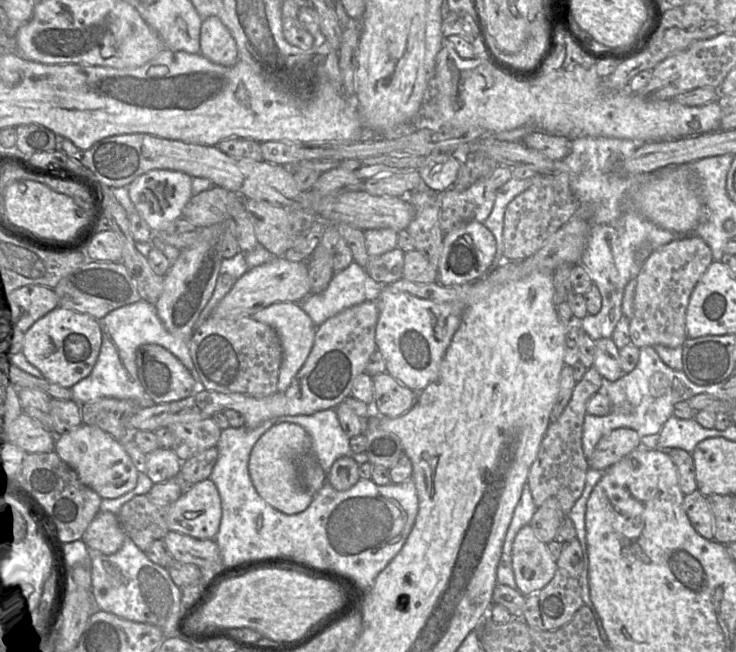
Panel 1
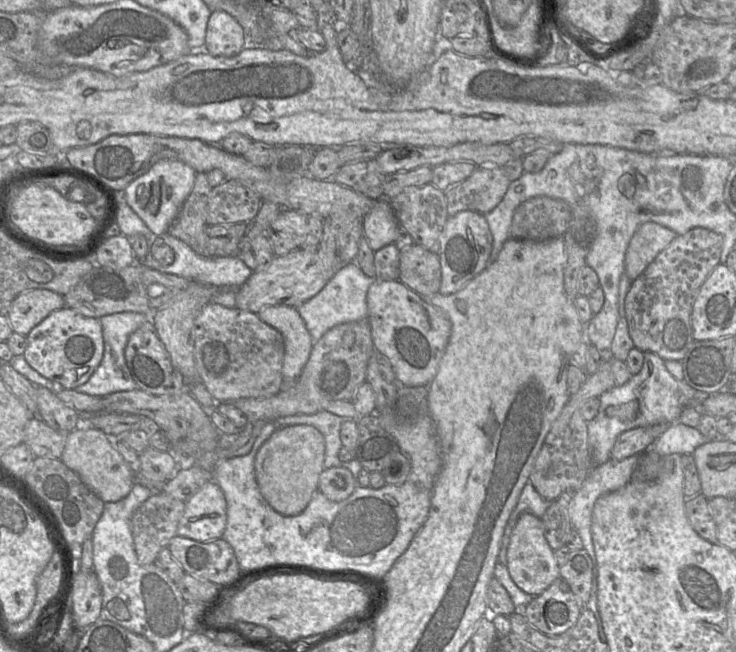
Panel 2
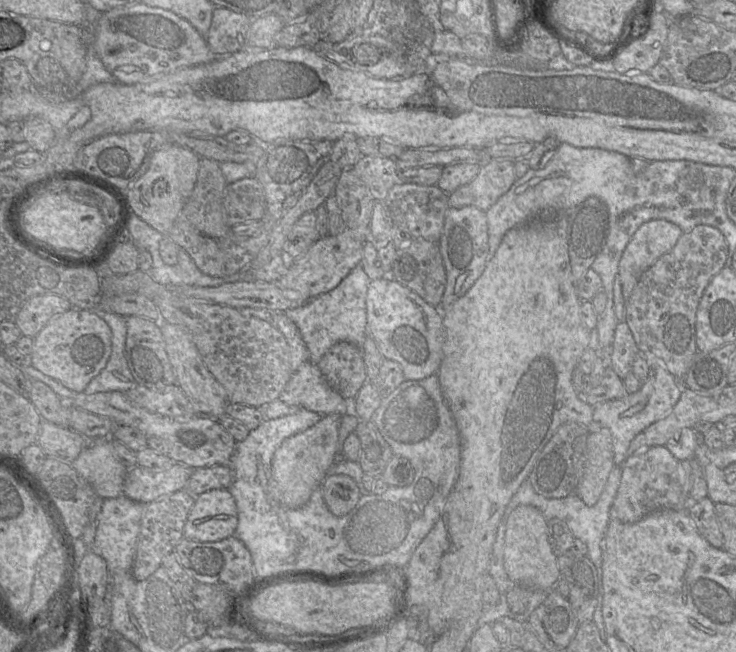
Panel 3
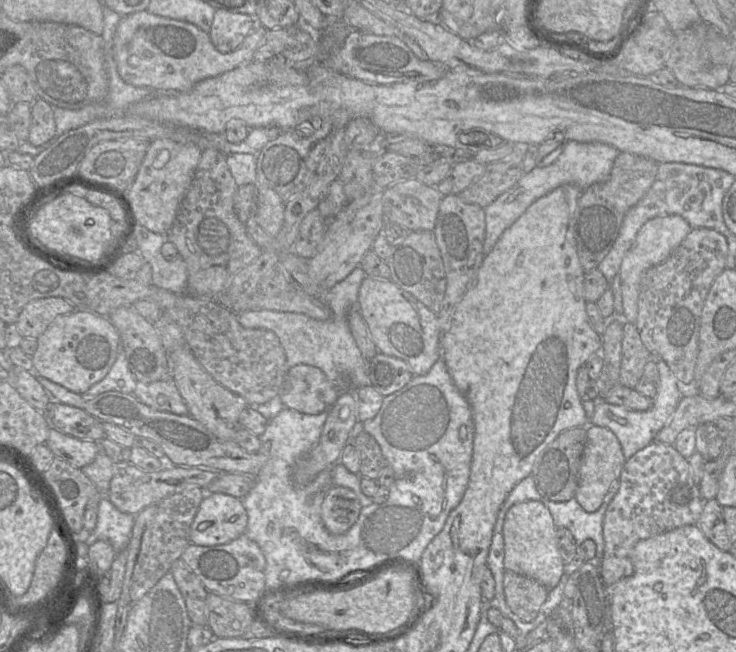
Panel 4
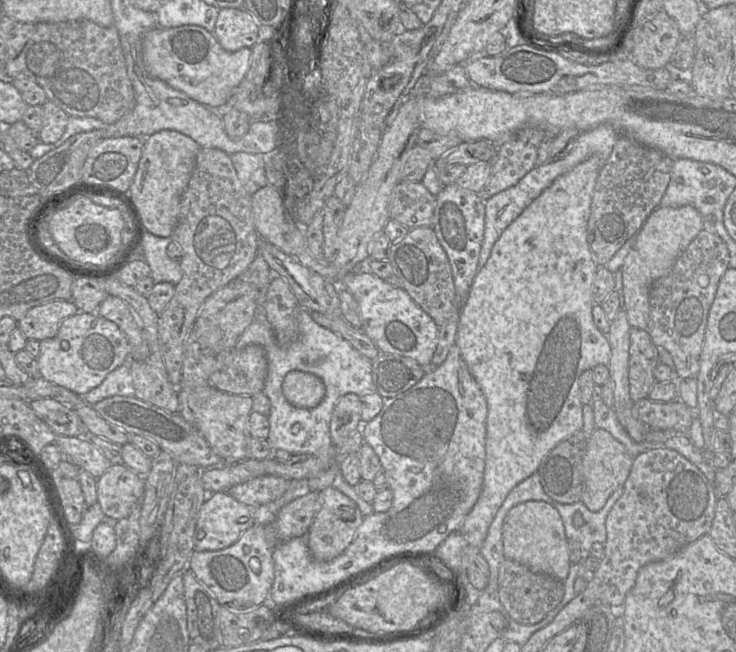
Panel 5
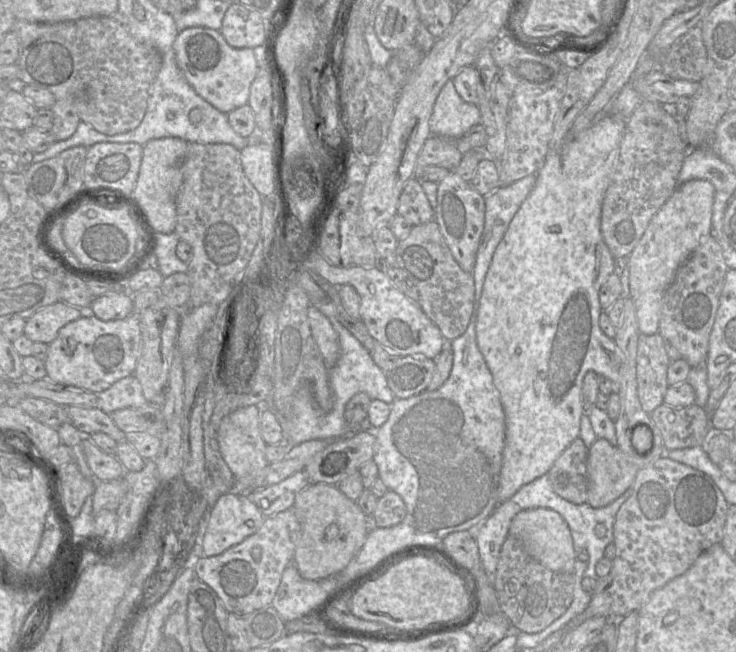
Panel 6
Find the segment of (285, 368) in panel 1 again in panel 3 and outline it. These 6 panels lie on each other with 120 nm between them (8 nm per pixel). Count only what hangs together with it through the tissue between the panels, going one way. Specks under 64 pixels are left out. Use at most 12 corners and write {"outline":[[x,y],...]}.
{"outline":[[283,311],[272,323],[285,337],[295,372],[309,352],[297,325]]}

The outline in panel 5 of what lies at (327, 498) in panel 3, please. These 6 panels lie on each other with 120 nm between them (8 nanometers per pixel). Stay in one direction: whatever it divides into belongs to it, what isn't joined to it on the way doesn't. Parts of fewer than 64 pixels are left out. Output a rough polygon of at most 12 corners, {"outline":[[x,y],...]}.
{"outline":[[333,486],[307,544],[316,561],[328,562],[351,544],[364,516]]}

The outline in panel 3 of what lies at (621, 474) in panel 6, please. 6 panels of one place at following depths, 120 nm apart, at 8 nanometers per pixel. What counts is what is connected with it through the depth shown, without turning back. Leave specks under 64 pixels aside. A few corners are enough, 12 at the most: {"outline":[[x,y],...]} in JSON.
{"outline":[[608,429],[591,431],[577,494],[599,500],[614,464]]}

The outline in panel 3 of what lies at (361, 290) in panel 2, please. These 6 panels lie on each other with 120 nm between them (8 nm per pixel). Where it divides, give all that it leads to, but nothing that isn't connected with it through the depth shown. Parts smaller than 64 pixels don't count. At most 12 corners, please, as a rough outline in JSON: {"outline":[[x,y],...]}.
{"outline":[[357,265],[283,311],[318,364],[339,341],[362,351],[370,281]]}

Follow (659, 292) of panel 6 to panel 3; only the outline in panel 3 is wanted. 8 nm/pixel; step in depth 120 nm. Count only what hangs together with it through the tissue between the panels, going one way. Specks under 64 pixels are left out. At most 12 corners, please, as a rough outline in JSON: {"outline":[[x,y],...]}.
{"outline":[[664,219],[638,228],[619,262],[626,301],[682,234]]}

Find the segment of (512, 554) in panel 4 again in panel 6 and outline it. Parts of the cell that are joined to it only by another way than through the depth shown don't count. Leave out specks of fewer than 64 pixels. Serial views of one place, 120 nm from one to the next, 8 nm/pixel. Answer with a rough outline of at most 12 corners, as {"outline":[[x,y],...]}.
{"outline":[[548,508],[517,513],[509,534],[548,569],[574,573],[563,517]]}

